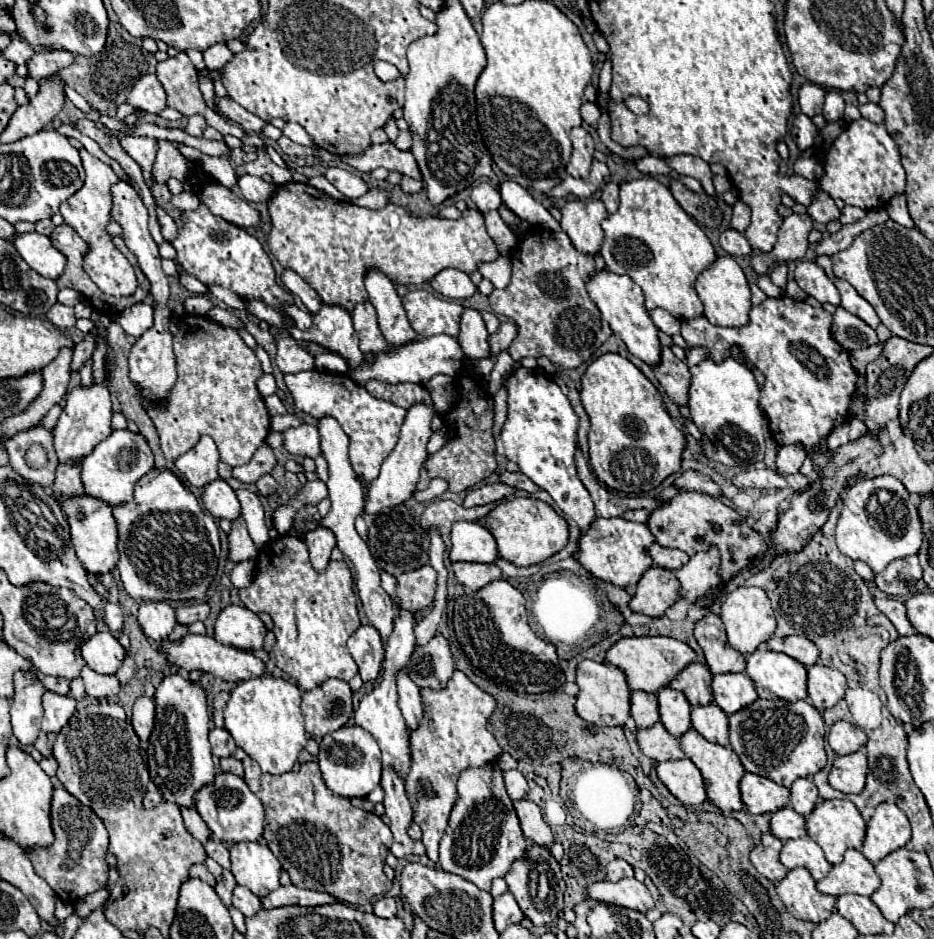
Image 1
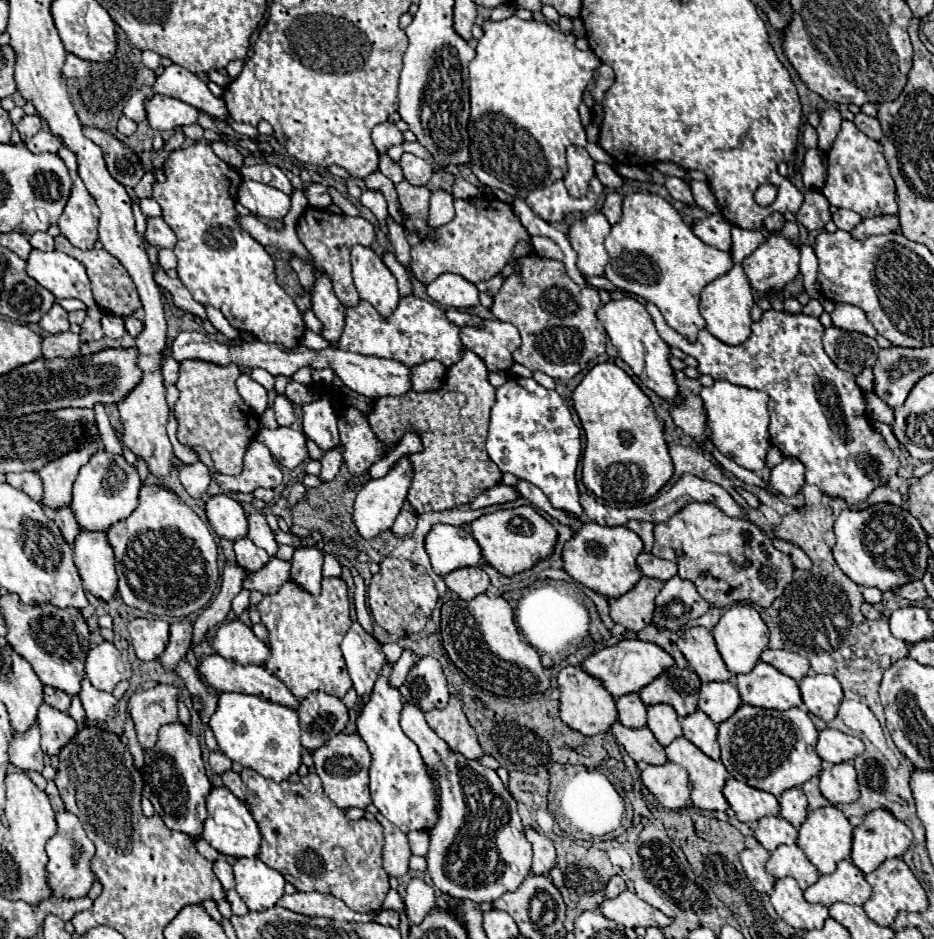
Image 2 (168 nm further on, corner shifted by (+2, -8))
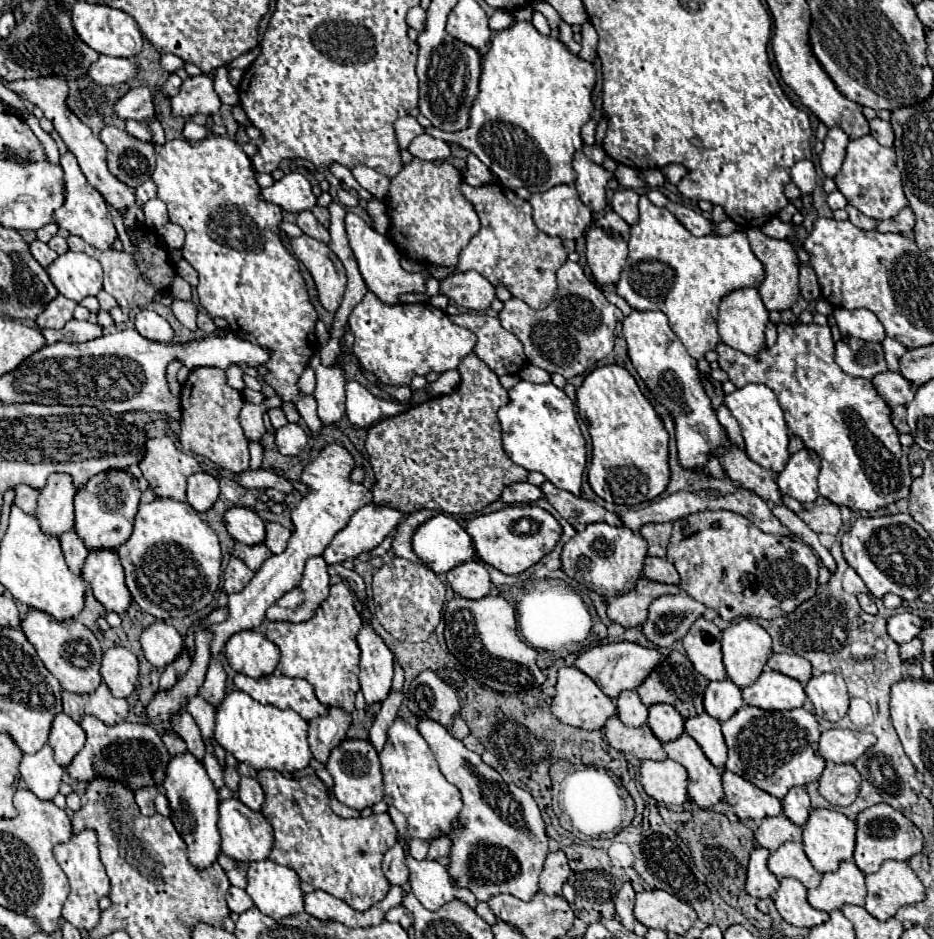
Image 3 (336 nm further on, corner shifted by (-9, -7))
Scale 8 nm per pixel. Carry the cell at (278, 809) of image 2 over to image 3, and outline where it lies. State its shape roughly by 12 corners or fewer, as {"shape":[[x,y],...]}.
{"shape":[[259,771],[269,859],[357,911],[381,901],[389,813],[343,819],[317,775]]}

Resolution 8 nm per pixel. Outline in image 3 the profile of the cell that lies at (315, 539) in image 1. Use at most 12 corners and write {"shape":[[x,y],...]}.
{"shape":[[311,557],[297,589],[267,609],[269,621],[309,621],[329,595],[323,557]]}

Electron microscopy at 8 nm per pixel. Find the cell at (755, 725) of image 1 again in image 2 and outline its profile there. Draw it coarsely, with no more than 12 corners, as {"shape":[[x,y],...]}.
{"shape":[[742,704],[718,728],[722,764],[776,798],[820,774],[800,708]]}

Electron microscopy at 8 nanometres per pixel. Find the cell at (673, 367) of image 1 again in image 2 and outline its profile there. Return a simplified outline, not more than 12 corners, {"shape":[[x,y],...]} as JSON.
{"shape":[[676,370],[670,416],[696,442],[706,438],[700,382]]}

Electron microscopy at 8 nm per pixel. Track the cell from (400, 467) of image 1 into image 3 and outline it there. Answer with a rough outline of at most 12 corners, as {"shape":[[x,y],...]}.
{"shape":[[357,509],[325,549],[341,563],[371,551],[397,527],[401,511]]}

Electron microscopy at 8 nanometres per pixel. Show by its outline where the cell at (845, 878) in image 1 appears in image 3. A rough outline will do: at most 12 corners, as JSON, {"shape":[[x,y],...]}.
{"shape":[[853,861],[807,891],[813,909],[865,905],[865,875]]}

